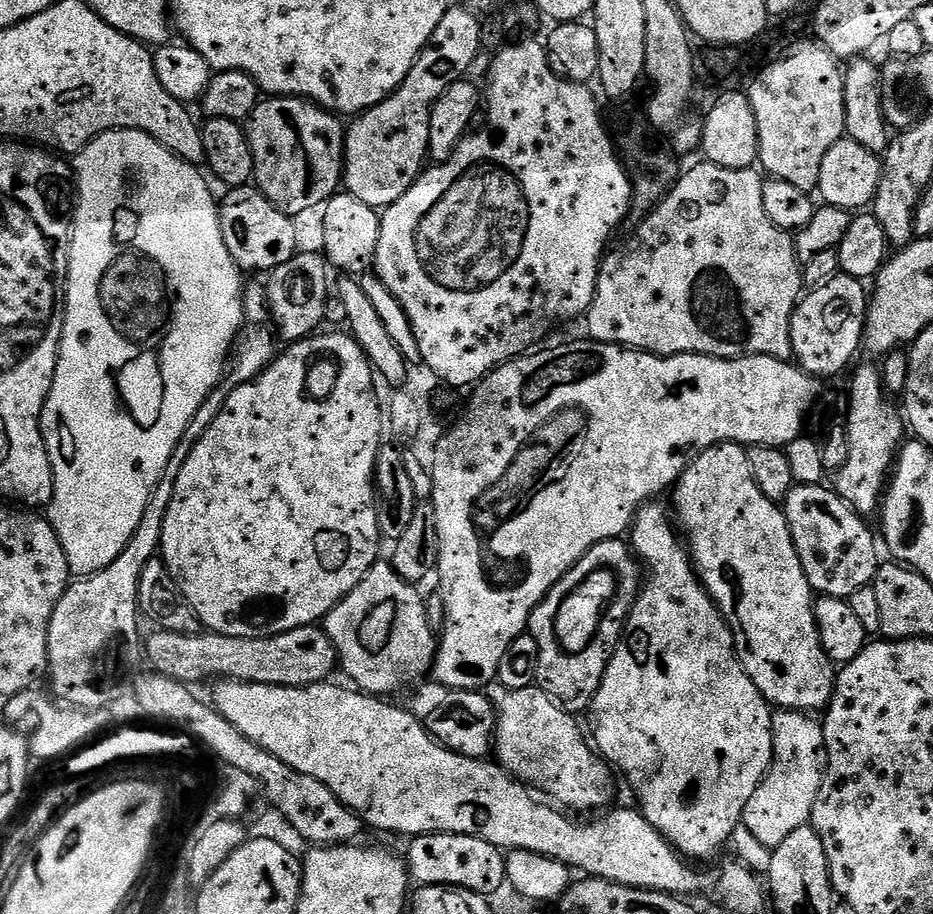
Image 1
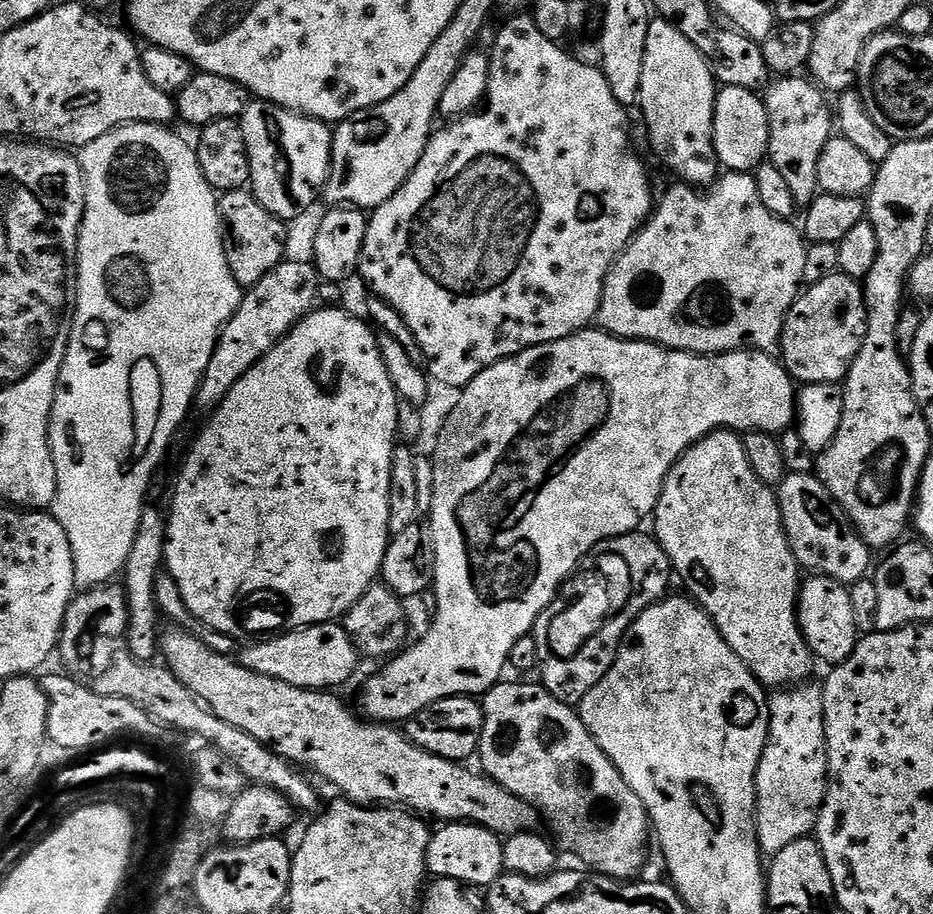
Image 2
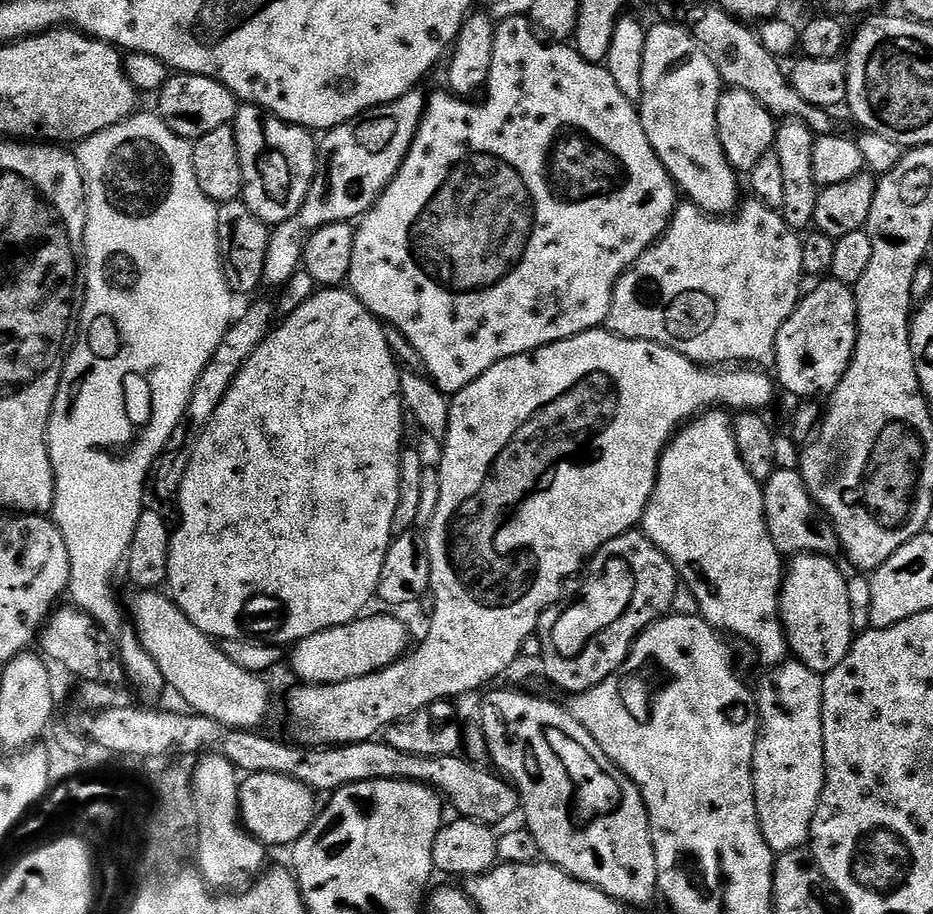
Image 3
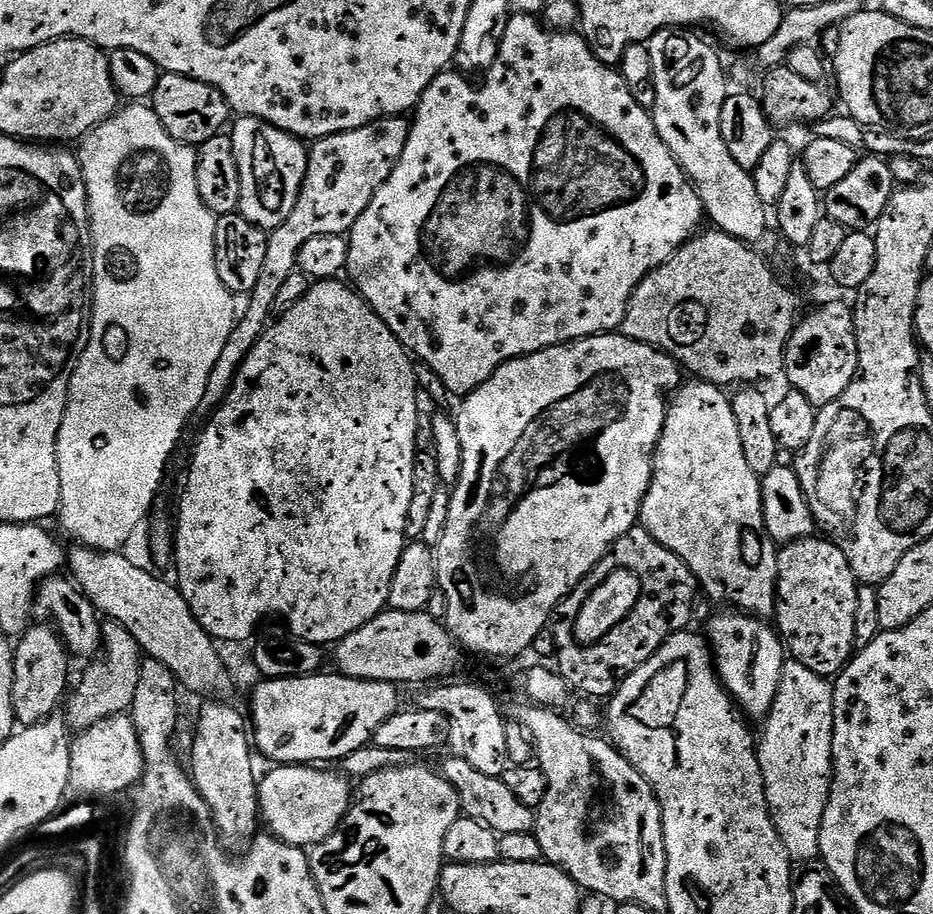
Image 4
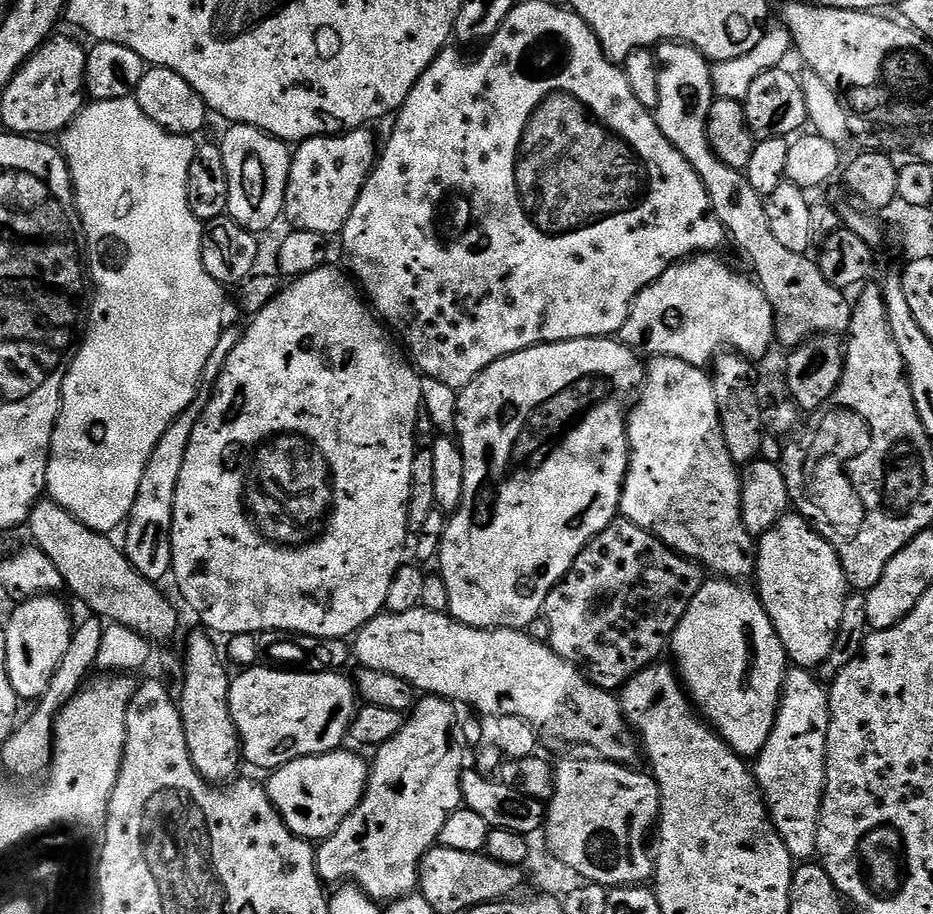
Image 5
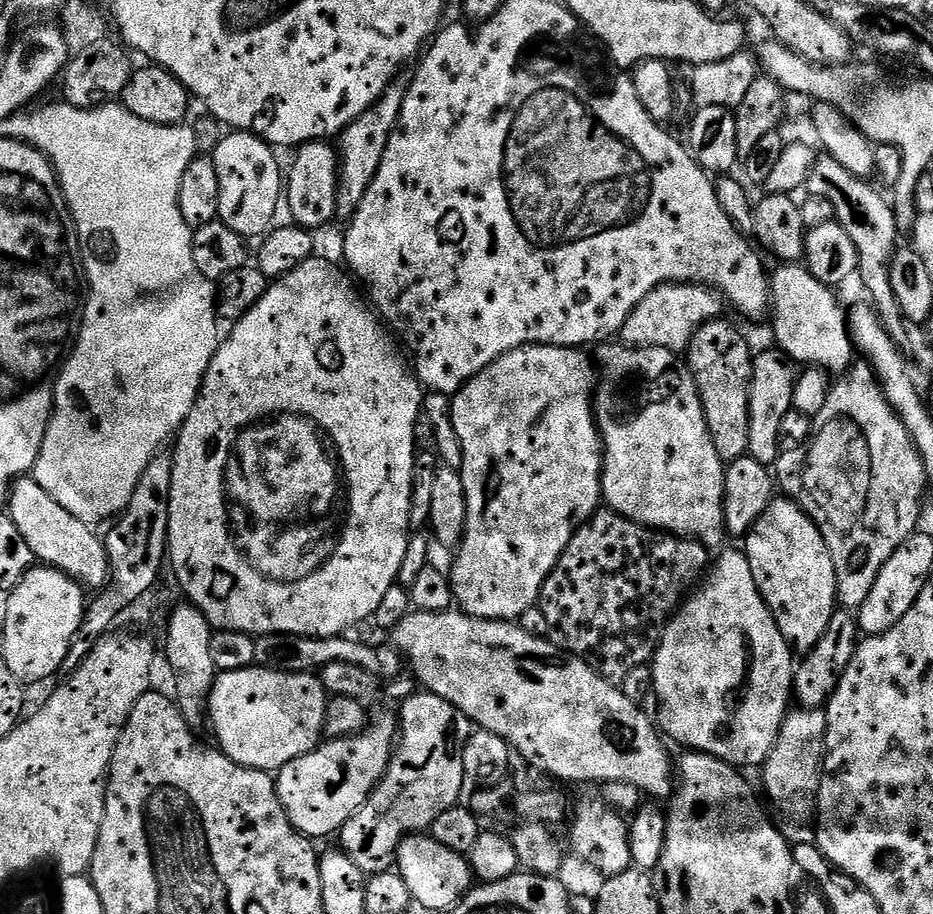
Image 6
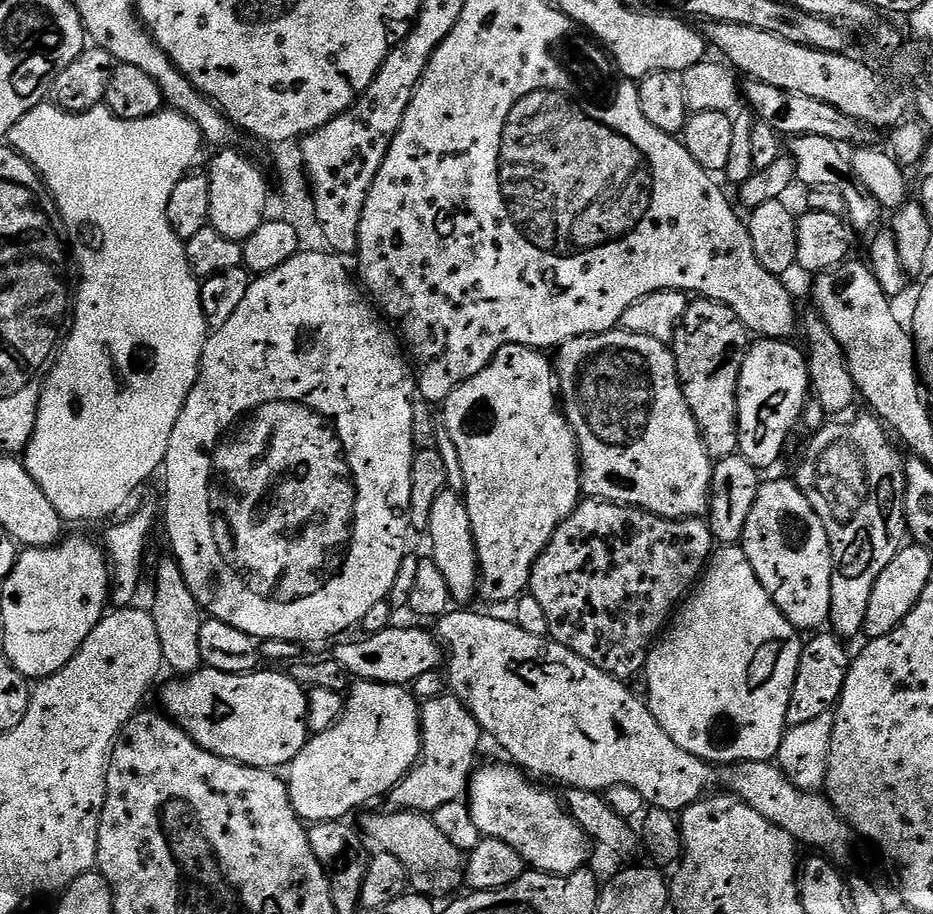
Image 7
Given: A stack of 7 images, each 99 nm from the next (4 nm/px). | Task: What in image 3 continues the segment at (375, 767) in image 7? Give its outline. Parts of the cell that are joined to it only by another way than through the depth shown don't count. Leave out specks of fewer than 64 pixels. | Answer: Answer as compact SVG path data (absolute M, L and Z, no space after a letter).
M253 772L243 777L240 786L240 819L245 830L265 846L291 846L306 834L318 815L317 793L294 778L282 774Z

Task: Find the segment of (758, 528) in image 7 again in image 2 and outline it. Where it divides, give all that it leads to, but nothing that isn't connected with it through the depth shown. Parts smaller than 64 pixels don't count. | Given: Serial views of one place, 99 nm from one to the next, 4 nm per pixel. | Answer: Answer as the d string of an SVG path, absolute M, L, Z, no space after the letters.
M812 574L801 583L800 596L796 599L796 617L804 640L813 657L817 661L825 660L828 666L842 663L856 649L858 633L848 590L849 585L840 584L834 578Z

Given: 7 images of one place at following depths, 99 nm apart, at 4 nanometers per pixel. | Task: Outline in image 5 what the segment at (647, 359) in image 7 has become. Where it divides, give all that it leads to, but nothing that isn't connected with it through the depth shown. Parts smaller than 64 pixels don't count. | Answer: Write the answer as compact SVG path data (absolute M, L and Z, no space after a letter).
M651 357L638 399L627 413L627 431L628 473L620 494L619 515L657 536L680 556L695 560L709 573L737 582L747 581L747 576L749 579L756 570L756 544L742 522L740 472L730 458L730 450L726 450L711 375L678 358Z

